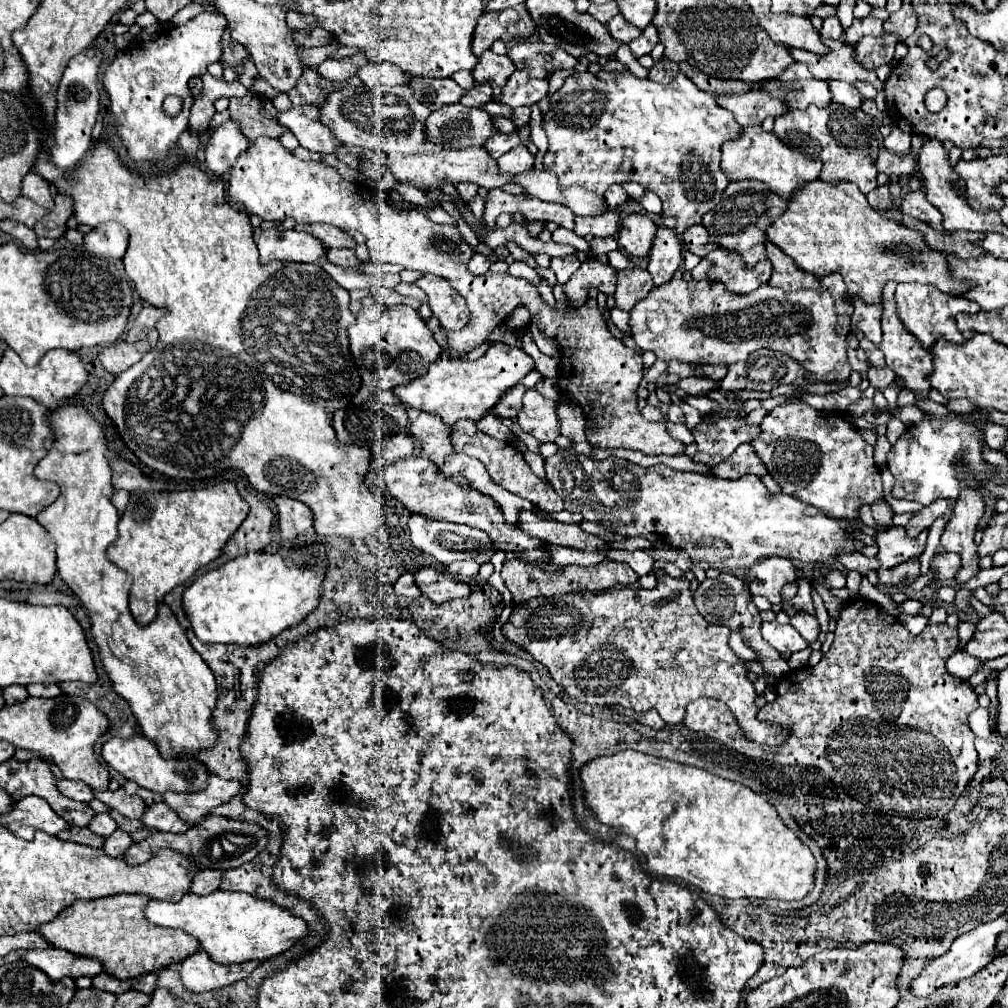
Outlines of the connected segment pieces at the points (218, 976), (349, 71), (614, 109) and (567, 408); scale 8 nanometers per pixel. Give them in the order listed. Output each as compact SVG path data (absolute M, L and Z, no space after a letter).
M199 951L185 961L181 961L181 979L183 985L193 991L193 993L203 993L203 991L213 991L221 989L229 983L241 981L253 973L261 965L259 961L249 961L241 965L221 965L211 961L211 957L205 951Z
M363 53L345 57L345 59L327 59L317 67L317 73L331 81L349 81L353 75L357 75L359 67L367 63L367 57Z
M599 71L597 75L591 75L591 73L575 73L571 75L565 85L549 95L551 97L551 109L549 113L543 115L543 129L547 131L547 137L549 137L549 149L543 157L543 167L549 169L549 171L555 171L557 177L559 177L559 183L561 187L571 187L571 185L579 185L583 189L589 189L597 195L603 195L607 191L609 185L613 183L623 183L623 181L637 181L639 185L643 185L645 189L653 191L655 195L659 195L659 199L663 201L663 215L665 217L673 217L675 219L675 233L681 237L685 233L687 227L691 225L697 225L701 223L701 217L705 213L709 213L713 209L713 205L717 205L717 201L721 201L721 193L727 189L729 185L729 177L725 177L723 169L719 167L721 165L721 145L727 143L727 141L733 141L741 135L741 125L737 125L733 113L729 113L727 109L721 109L715 101L715 97L711 93L705 93L701 89L697 89L697 85L693 85L693 81L689 81L689 77L685 73L679 73L677 79L673 79L669 85L663 85L663 83L655 83L651 79L639 79L635 77L633 73L629 71Z
M561 403L559 419L561 419L561 433L573 441L573 451L585 457L593 457L593 447L585 439L585 431L583 431L585 419L581 415L581 409L575 403Z

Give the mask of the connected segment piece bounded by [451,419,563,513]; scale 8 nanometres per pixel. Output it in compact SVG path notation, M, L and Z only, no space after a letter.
M469 419L459 421L459 423L453 427L451 439L453 439L455 451L461 451L461 453L467 453L467 455L473 455L473 457L481 459L481 461L485 463L491 479L493 479L495 483L499 483L501 487L505 487L507 491L511 491L511 493L515 493L515 495L519 495L519 497L535 503L539 509L543 509L543 511L547 511L547 513L563 511L563 501L561 501L561 497L553 491L553 487L549 487L549 481L539 479L539 477L531 471L531 467L529 467L529 463L525 461L523 453L521 453L515 445L511 445L511 449L507 449L507 443L505 443L505 441L497 441L497 439L481 433L481 431L475 427L475 423L469 421Z

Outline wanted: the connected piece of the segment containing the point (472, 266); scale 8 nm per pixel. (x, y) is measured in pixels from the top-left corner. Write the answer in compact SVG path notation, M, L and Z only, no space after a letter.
M475 253L473 259L469 261L469 271L475 273L475 275L481 275L481 273L487 273L487 271L489 271L489 265L491 265L489 257Z

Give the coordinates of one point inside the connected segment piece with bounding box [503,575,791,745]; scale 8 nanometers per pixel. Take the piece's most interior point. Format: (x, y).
(642, 649)

